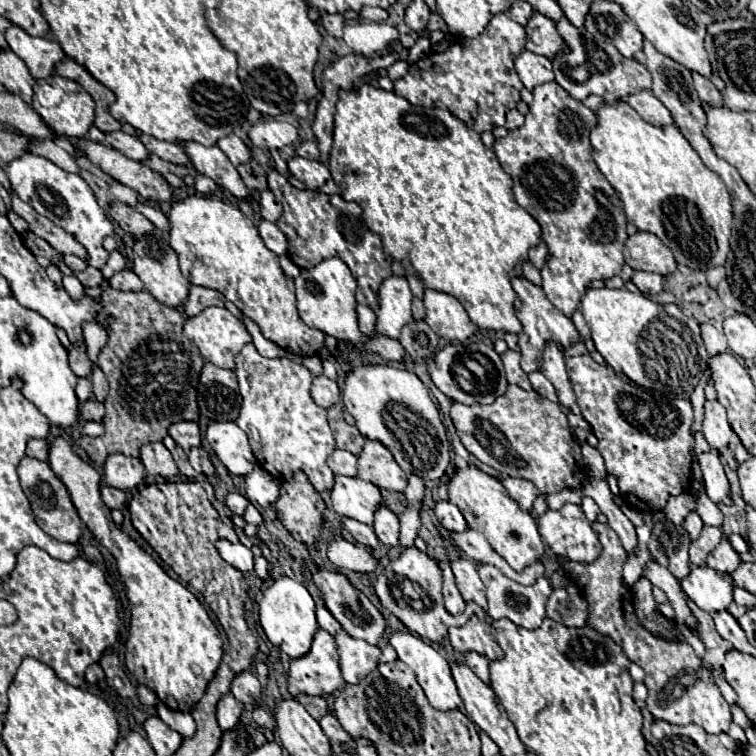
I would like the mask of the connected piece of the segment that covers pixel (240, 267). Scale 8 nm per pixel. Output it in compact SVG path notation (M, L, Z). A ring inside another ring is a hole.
M190 196L176 202L168 214L170 246L176 250L182 274L196 286L206 286L222 292L248 318L252 318L264 338L280 348L298 354L314 356L324 346L324 334L302 322L296 310L294 280L286 278L278 256L270 252L252 220L236 206L222 200Z

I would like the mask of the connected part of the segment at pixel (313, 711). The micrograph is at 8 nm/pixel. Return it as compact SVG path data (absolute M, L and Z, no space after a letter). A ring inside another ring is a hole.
M300 694L296 698L308 712L312 718L320 720L324 714L328 714L328 704L326 704L326 698L322 696L308 696L308 694Z

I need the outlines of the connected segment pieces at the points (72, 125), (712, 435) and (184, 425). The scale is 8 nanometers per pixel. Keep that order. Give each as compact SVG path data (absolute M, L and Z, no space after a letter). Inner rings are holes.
M52 74L52 76L50 76L50 82L54 82L58 88L64 90L62 102L56 104L56 106L52 106L52 108L44 108L44 106L40 106L40 102L38 102L36 96L34 96L34 100L32 100L32 108L42 116L42 120L44 120L44 122L46 122L56 134L60 134L60 136L68 136L68 138L84 138L84 136L88 136L88 128L94 124L94 100L92 100L92 96L90 96L90 94L88 94L78 82L68 80L68 78L62 78L62 76L58 76L58 74Z
M706 400L704 410L706 410L704 426L702 426L704 438L710 444L710 448L714 448L718 452L724 452L728 448L728 444L730 444L732 434L734 434L728 420L726 420L726 410L716 400L714 402Z
M176 422L168 428L168 434L174 438L178 446L182 446L186 452L194 446L200 446L200 430L196 422Z

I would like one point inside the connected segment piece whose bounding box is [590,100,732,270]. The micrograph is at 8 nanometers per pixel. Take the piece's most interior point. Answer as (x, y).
(665, 188)

